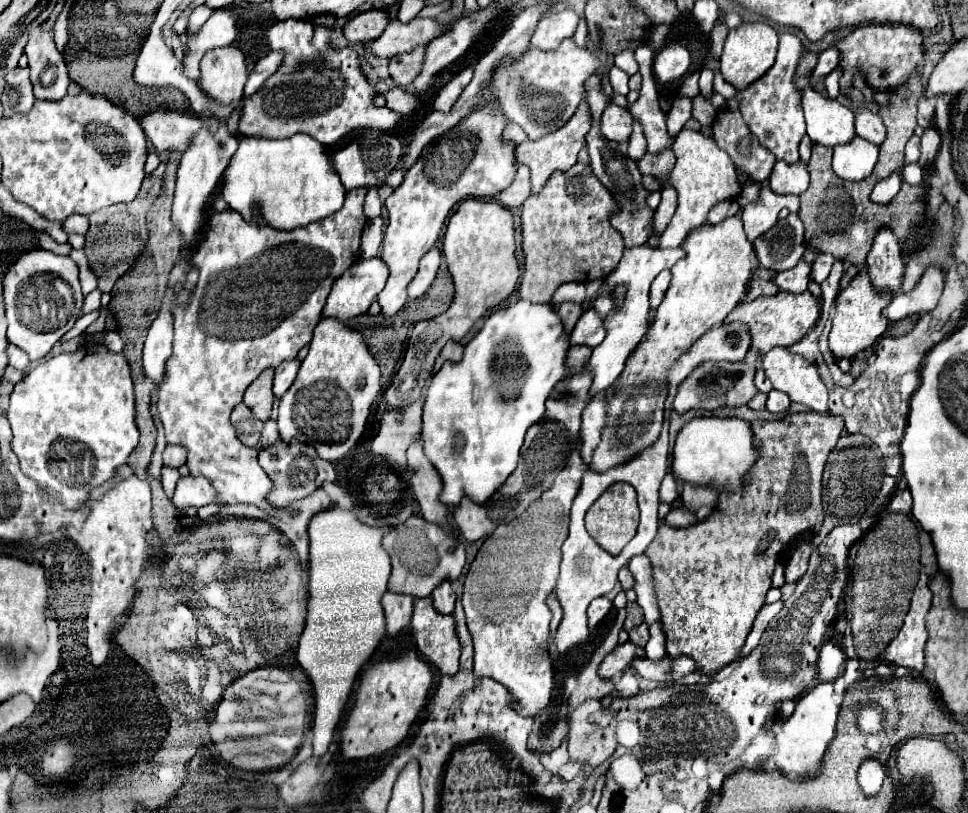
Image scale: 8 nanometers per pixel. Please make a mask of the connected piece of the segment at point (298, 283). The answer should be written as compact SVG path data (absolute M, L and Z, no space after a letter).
M366 187L346 191L346 201L340 211L292 231L248 223L236 211L214 213L208 221L206 235L192 259L200 271L198 285L190 297L190 305L174 311L174 351L158 383L156 409L164 425L166 443L188 449L186 467L190 475L206 477L222 503L252 503L280 521L292 521L292 517L296 517L296 511L278 509L268 503L266 497L274 487L272 479L258 467L256 449L238 441L230 425L230 411L242 401L246 387L264 369L278 367L284 359L298 355L298 351L310 343L332 283L360 257L360 235L366 225L362 211L366 193Z

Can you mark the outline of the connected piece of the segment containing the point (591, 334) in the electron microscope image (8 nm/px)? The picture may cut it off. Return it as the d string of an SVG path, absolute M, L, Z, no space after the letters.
M592 309L584 311L582 317L578 319L576 327L570 333L572 345L586 345L586 347L592 349L602 339L604 339L604 327L602 327L600 317L596 317L596 313L592 313Z

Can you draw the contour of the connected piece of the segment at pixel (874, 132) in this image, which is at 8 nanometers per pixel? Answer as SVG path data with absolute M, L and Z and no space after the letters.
M860 109L854 113L854 131L858 137L862 137L874 145L880 145L886 137L882 119L868 109Z

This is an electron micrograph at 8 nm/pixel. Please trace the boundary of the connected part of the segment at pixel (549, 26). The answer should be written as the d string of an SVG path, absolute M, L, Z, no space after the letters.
M570 9L558 11L558 13L550 13L546 17L542 17L532 33L530 39L530 47L534 49L542 49L542 51L550 51L556 49L566 37L572 37L576 27L578 27L578 15Z

